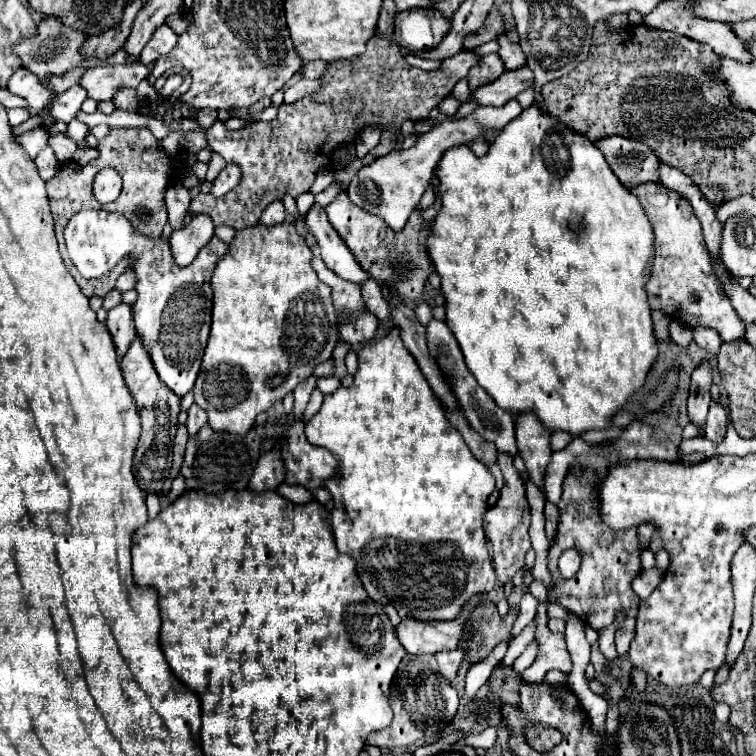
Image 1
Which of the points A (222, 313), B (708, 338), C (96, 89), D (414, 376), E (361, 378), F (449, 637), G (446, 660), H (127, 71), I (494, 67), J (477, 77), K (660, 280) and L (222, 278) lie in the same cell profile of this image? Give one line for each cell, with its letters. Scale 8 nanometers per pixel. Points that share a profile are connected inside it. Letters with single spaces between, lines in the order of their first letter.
A L
B
C H
D E
F
G
I J
K

